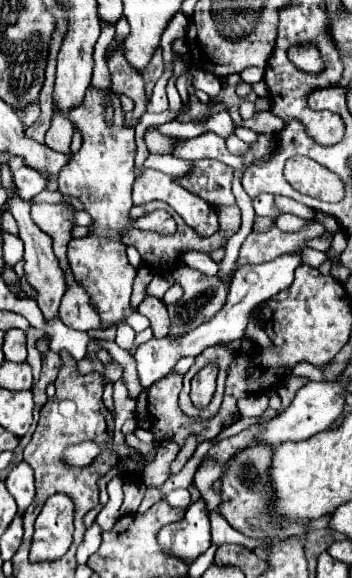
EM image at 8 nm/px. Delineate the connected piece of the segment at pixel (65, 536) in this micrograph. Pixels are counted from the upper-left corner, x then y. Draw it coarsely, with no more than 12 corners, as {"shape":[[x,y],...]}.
{"shape":[[49,499],[49,531],[31,561],[67,553],[73,537],[73,499]]}

